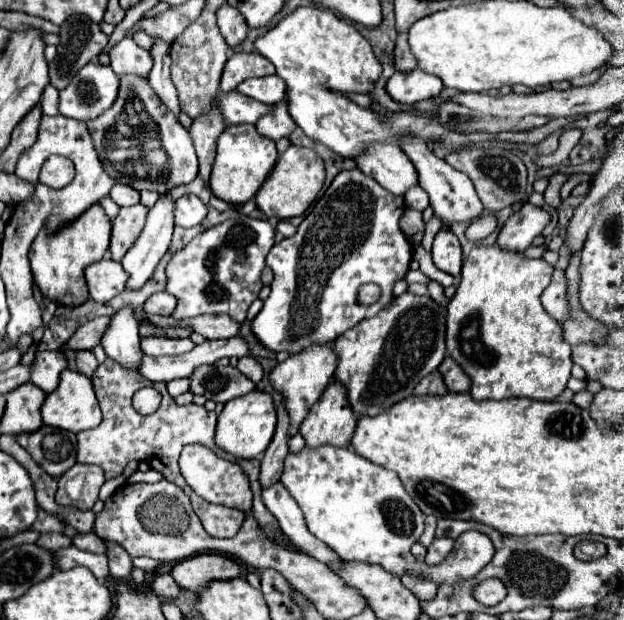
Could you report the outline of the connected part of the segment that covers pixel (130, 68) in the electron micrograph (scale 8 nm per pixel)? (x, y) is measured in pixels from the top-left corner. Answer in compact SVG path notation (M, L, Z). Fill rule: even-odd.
M133 39L119 41L111 53L111 69L117 75L141 75L143 79L149 77L153 69L153 57L149 51L137 47Z

